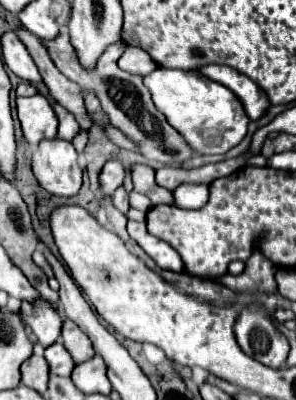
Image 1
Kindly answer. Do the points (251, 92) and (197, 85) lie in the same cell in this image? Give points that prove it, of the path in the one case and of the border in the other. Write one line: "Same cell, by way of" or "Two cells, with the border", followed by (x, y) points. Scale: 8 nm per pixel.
Two cells, with the border (196, 71), (207, 77), (207, 79), (211, 79), (215, 83), (221, 83), (221, 85), (233, 91), (243, 104), (250, 121)

